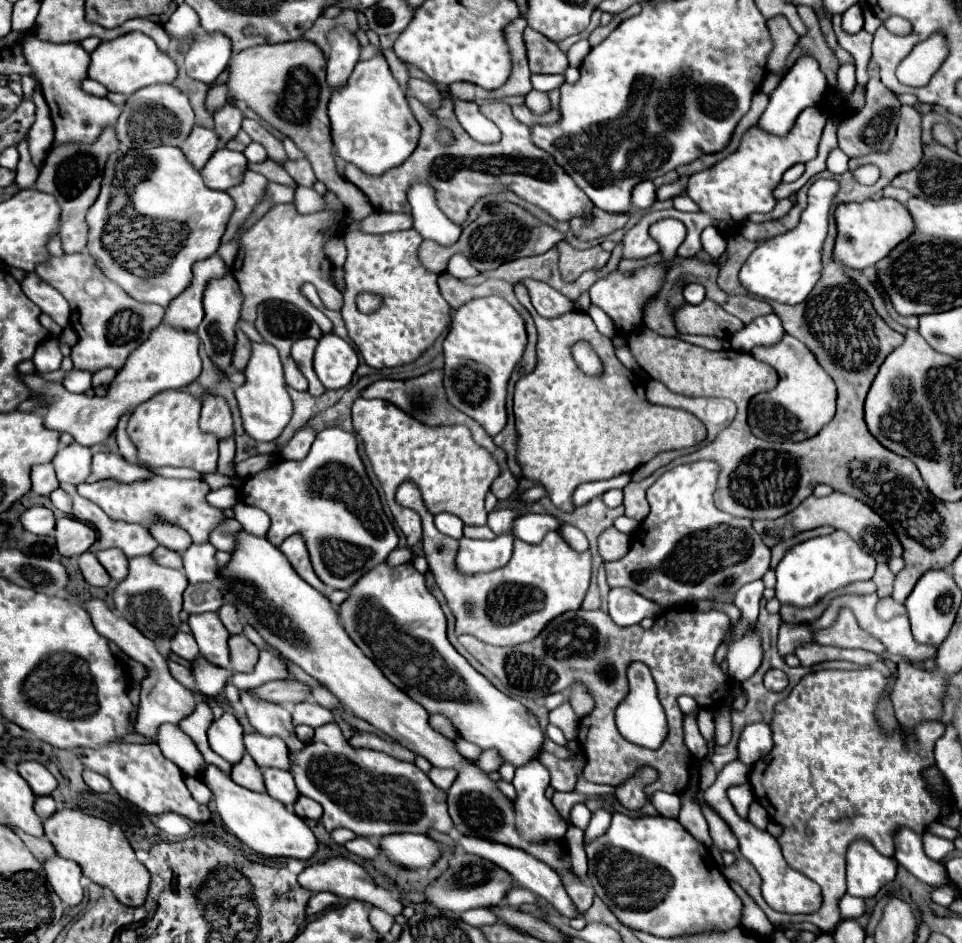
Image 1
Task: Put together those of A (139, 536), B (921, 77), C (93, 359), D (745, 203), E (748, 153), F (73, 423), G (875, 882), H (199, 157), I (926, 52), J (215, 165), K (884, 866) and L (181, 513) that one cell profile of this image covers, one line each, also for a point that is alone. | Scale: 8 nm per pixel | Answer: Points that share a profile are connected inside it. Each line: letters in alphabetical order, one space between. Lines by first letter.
A
B I
C
D E
F
G K
H
J
L

